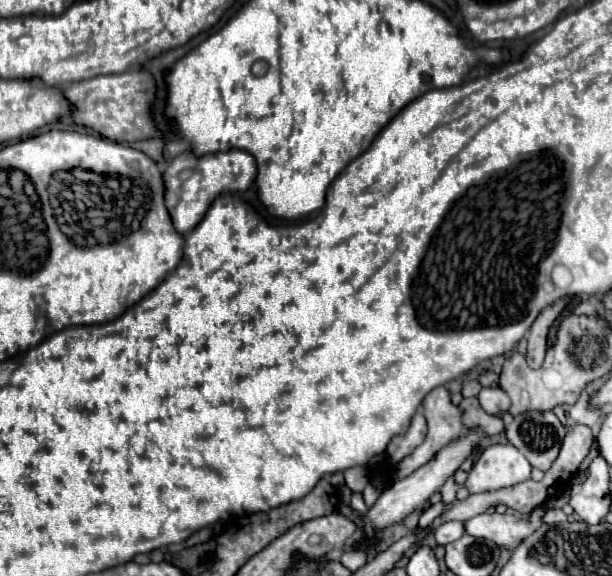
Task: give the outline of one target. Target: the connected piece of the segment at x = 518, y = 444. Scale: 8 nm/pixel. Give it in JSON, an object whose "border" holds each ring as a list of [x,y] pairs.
{"border":[[[528,411],[516,415],[514,421],[506,425],[508,441],[540,471],[550,469],[558,457],[564,435],[566,429],[552,411]]]}

